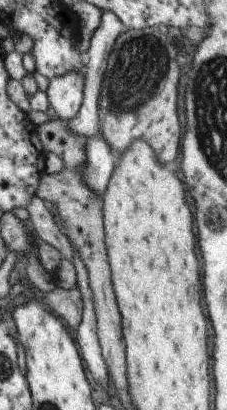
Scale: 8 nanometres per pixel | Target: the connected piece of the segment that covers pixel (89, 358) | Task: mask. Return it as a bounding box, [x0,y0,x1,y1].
[73,250,108,392]

